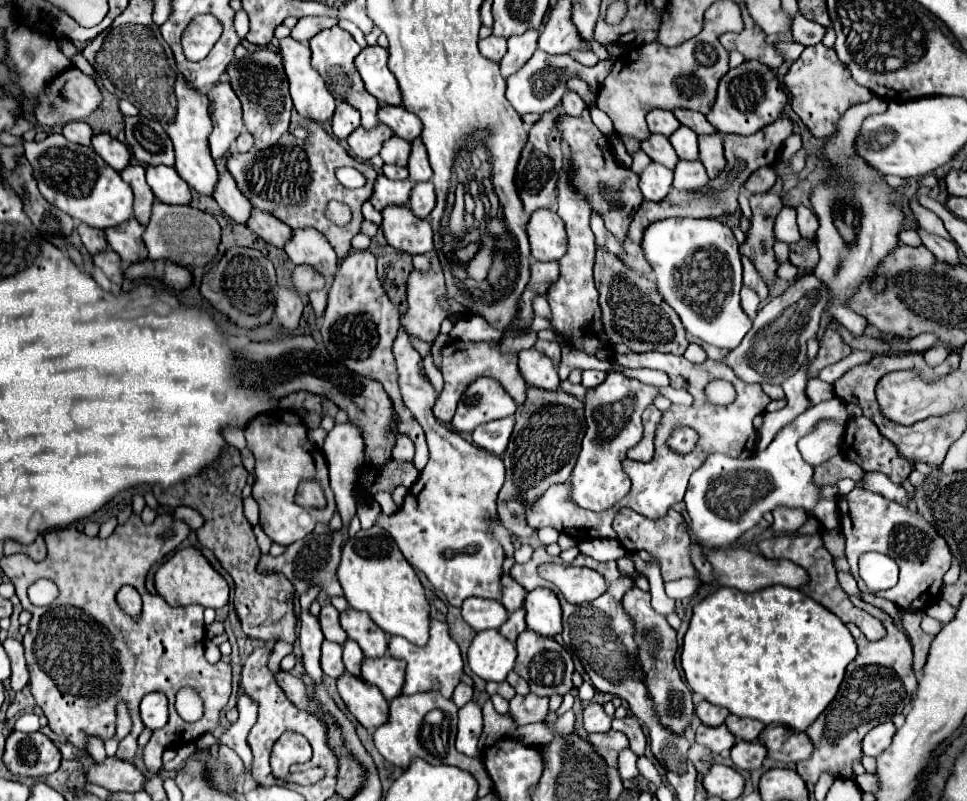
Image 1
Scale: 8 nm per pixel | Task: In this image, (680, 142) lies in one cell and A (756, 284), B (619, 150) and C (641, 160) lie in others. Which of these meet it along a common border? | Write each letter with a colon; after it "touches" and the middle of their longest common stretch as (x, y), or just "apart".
A: apart
B: apart
C: apart

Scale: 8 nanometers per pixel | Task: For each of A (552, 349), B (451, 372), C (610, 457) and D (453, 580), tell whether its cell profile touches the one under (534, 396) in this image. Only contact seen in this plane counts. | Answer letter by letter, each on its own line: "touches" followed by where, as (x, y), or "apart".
A: apart
B: touches (525, 397)
C: touches (582, 439)
D: touches (502, 484)

